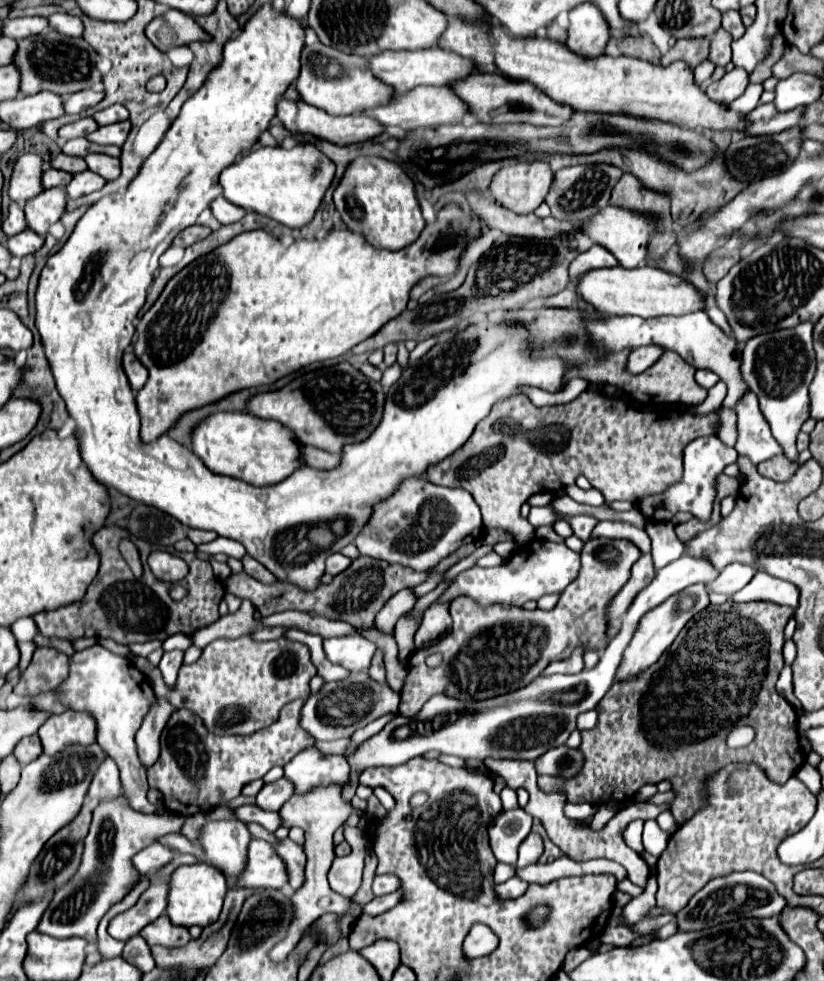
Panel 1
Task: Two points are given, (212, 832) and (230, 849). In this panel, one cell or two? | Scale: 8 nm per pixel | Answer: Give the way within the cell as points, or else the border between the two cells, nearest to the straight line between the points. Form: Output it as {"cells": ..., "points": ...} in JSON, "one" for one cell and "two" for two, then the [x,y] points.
{"cells":"one","points":[[231,847]]}

